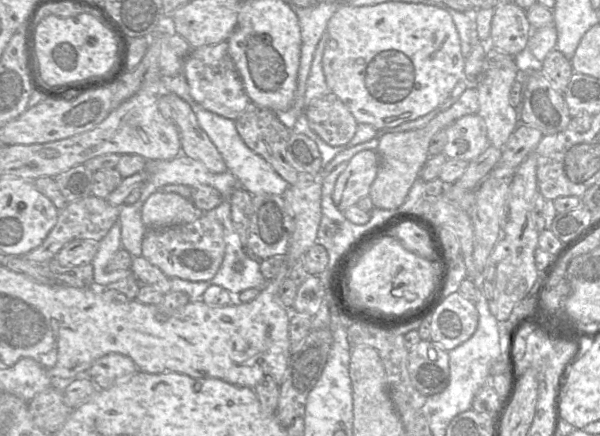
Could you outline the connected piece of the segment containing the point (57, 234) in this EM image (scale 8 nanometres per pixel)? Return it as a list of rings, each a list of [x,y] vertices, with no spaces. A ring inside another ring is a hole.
[[[94,195],[87,196],[78,201],[68,203],[67,206],[59,211],[56,225],[49,232],[42,244],[27,254],[25,259],[40,264],[46,264],[55,258],[57,253],[69,242],[73,240],[91,240],[99,242],[109,232],[111,227],[119,220],[120,206],[114,206],[106,199]]]

